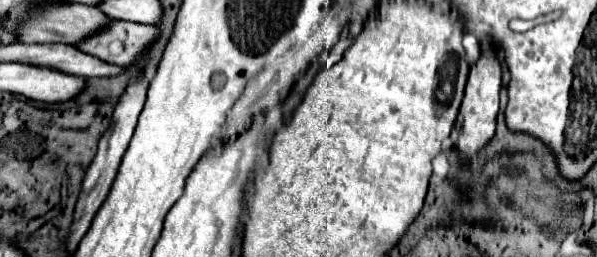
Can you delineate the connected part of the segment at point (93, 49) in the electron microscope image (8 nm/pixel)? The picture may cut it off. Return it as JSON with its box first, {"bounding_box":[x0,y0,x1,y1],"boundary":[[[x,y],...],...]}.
{"bounding_box":[77,20,159,66],"boundary":[[[111,20],[107,26],[81,40],[77,48],[103,62],[129,66],[157,36],[159,30],[155,26],[127,20]]]}

